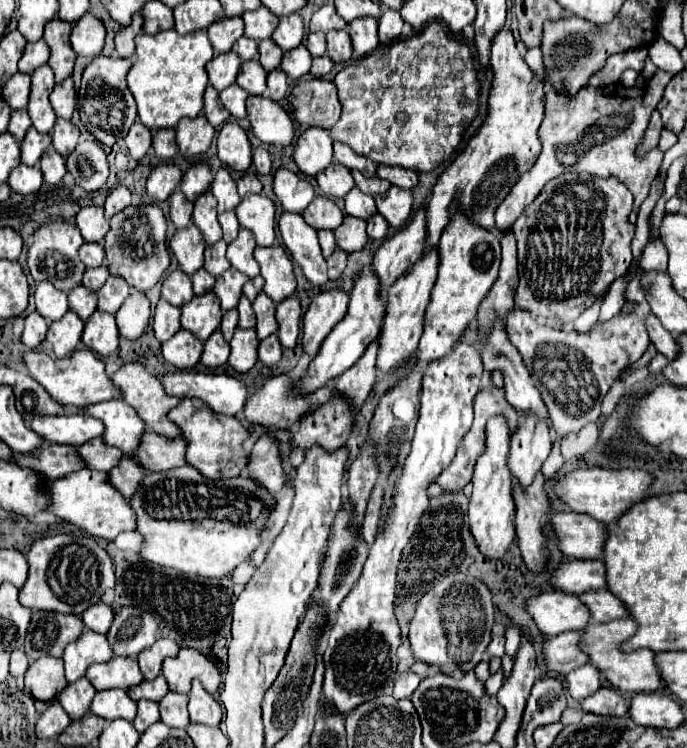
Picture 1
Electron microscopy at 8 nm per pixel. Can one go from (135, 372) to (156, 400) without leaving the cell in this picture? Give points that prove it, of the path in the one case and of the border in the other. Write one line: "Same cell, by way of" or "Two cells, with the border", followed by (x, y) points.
Same cell, by way of (144, 391)

